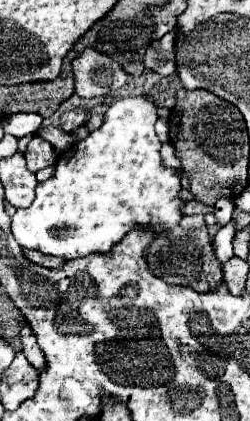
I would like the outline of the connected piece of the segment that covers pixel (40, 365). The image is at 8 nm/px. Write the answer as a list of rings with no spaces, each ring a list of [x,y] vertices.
[[[21,325],[21,343],[23,343],[23,355],[29,359],[29,363],[37,371],[45,371],[45,355],[41,351],[41,347],[37,347],[37,339],[35,339],[31,327],[27,327],[27,325]]]

